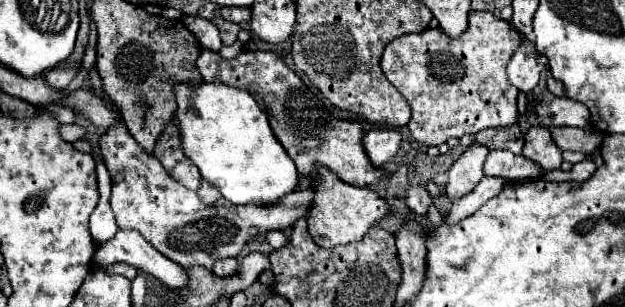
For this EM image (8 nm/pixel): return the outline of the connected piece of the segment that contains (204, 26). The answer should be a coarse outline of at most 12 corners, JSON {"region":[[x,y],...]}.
{"region":[[185,16],[183,24],[203,48],[219,50],[221,38],[213,22]]}

